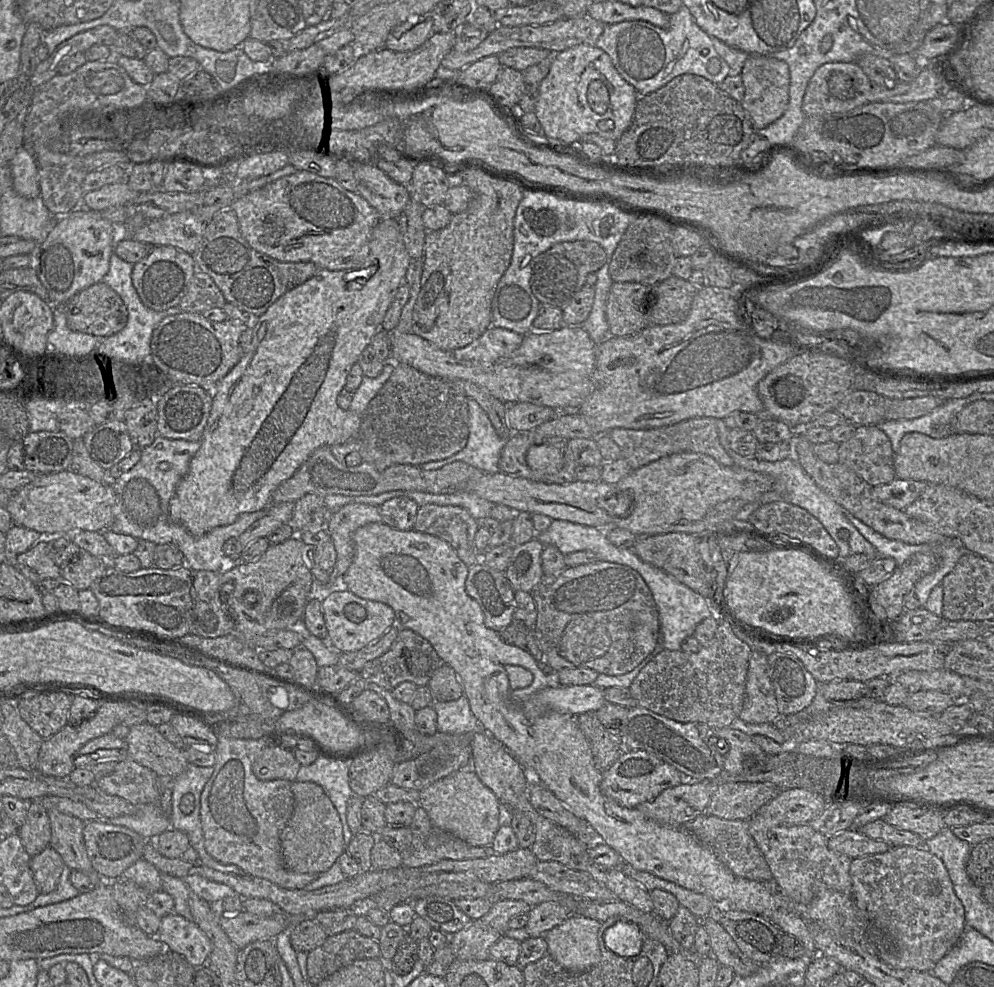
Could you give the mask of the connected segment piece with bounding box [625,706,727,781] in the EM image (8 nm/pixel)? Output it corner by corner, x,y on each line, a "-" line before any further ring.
640,706
629,709
625,743
631,750
654,754
695,781
712,780
720,774
724,762
721,745
727,745
724,739
716,738
714,729
704,723
678,722

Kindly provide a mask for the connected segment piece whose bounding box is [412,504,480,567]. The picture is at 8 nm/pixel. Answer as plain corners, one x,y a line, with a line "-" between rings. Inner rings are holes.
427,504
418,508
412,529
446,541
461,561
471,567
480,560
475,547
478,528
477,520
462,507

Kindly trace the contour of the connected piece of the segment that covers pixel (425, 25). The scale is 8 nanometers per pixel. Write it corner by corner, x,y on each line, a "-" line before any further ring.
429,15
410,16
391,30
384,48
395,52
413,51
434,34
432,26
433,21

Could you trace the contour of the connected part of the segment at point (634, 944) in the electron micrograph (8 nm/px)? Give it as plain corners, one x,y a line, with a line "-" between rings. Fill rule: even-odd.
620,919
604,932
604,942
608,949
622,957
638,955
643,946
644,933
634,923

